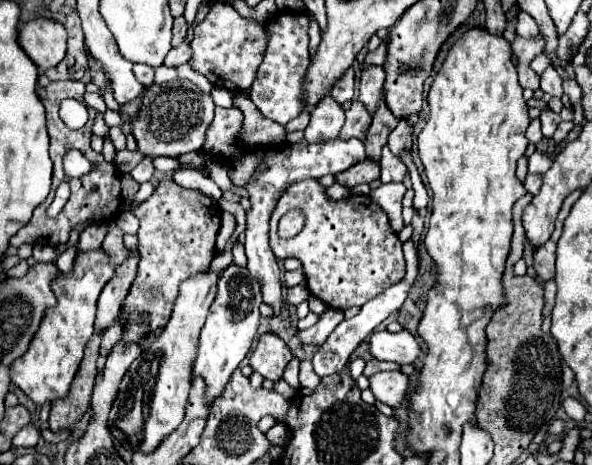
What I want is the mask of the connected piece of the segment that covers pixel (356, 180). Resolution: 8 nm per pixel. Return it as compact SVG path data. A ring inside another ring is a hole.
M366 158L364 162L354 164L350 170L344 170L342 174L336 174L338 184L344 184L348 188L352 188L356 184L362 184L362 182L370 184L378 178L380 178L380 162L374 162L370 158Z

